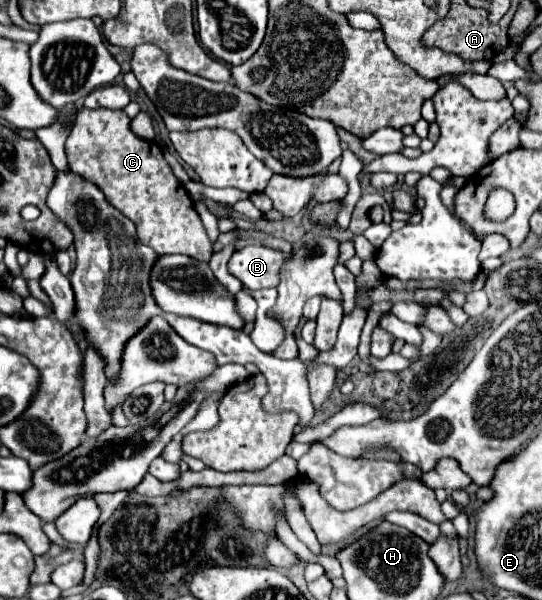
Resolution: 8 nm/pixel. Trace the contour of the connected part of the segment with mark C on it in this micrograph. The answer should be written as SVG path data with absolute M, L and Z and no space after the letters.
M80 108L72 132L66 138L66 156L68 156L68 166L76 174L96 184L104 192L106 200L136 224L138 238L142 244L154 248L158 254L188 254L202 262L210 260L212 242L206 234L206 228L198 212L194 210L194 202L172 174L168 162L162 156L160 146L154 140L138 138L130 130L130 118L126 116L126 112L110 110L110 108Z

